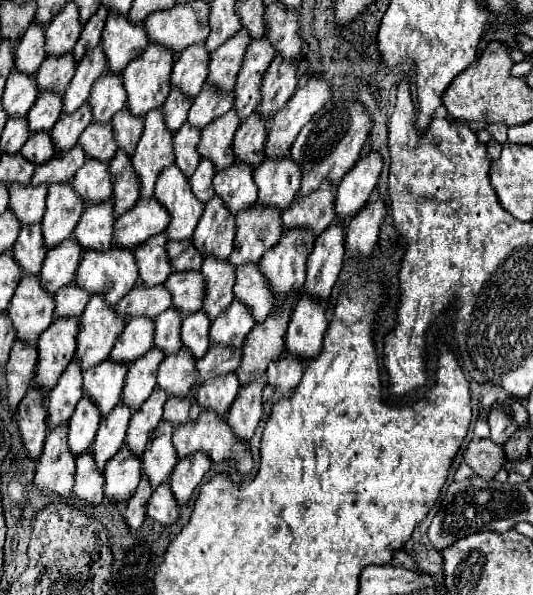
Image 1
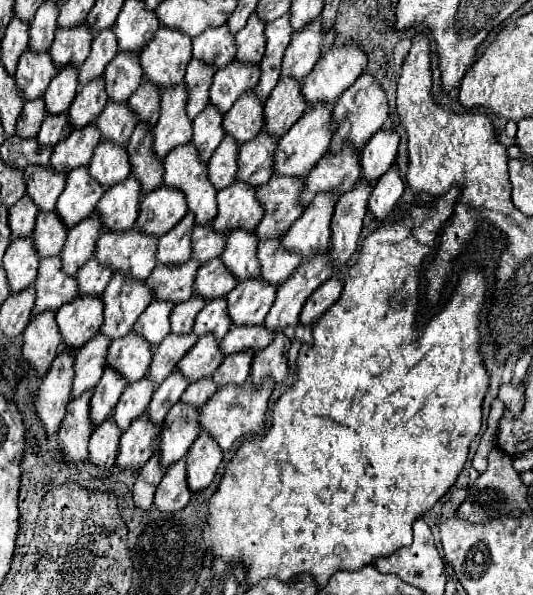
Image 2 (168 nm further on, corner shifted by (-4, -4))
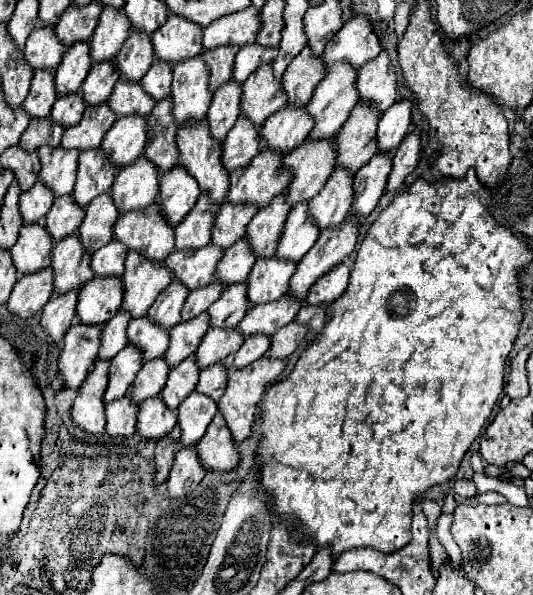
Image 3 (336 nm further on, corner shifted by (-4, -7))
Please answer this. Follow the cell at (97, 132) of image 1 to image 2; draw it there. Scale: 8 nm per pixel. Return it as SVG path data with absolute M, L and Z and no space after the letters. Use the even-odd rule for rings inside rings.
M108 101L104 111L98 115L96 127L100 129L104 141L110 141L114 145L126 145L126 141L130 139L136 127L136 119L134 119L134 113L126 107L128 105L124 103Z

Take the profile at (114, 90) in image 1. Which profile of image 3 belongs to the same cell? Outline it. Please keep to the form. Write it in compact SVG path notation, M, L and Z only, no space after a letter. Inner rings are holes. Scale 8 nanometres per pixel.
M132 32L116 56L120 74L132 82L138 82L148 72L152 62L154 46L150 44L150 36L146 36L144 32Z

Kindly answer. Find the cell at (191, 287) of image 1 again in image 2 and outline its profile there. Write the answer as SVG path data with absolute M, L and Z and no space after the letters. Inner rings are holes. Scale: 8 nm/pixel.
M212 259L200 265L194 279L194 295L204 297L206 301L226 297L230 289L236 287L236 279L226 271L220 259Z

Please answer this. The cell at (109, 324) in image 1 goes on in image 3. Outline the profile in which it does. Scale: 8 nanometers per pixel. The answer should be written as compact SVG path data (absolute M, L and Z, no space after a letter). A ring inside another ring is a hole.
M128 252L126 272L122 278L124 278L122 308L128 310L132 318L140 318L146 316L156 296L172 282L174 276L170 276L170 272L162 268L162 264L150 264L146 256Z

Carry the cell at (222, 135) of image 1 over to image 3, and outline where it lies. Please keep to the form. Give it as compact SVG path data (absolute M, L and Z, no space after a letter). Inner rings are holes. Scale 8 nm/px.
M272 64L260 66L244 82L242 94L242 112L262 126L268 116L282 110L288 104L286 92L282 92L282 80L274 78Z

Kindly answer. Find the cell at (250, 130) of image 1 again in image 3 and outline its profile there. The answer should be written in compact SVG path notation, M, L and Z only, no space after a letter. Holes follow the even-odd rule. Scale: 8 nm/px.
M304 48L286 68L282 84L292 106L306 106L312 98L314 88L324 78L320 56L310 56L310 48Z

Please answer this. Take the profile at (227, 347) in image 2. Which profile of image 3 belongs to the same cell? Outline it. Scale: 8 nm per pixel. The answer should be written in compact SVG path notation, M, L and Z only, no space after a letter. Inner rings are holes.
M284 294L284 298L278 298L272 304L258 304L258 308L248 308L248 314L238 324L238 330L244 336L252 336L258 332L272 336L296 318L300 306L304 306L304 300L298 300L290 294Z

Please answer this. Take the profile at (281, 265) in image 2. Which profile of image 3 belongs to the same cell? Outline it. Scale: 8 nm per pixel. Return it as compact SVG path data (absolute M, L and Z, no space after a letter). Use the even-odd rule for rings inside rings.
M298 204L298 208L292 208L282 238L278 242L278 250L276 250L276 258L282 260L294 260L300 262L302 256L314 246L314 242L318 240L320 232L318 228L314 228L314 224L310 224L310 216L306 216L306 204Z

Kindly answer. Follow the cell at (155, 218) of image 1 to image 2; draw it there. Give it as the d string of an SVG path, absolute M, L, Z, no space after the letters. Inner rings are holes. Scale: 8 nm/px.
M160 187L152 193L146 193L140 201L140 213L134 223L138 231L150 237L162 237L168 233L182 217L188 213L182 193L174 189Z

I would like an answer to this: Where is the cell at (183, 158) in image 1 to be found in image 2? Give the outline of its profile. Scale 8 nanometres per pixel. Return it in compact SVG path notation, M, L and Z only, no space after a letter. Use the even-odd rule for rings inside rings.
M206 105L206 109L192 121L192 129L194 129L192 143L198 151L200 161L206 163L208 157L214 153L214 149L224 139L222 115L218 113L218 109L214 109L214 105Z

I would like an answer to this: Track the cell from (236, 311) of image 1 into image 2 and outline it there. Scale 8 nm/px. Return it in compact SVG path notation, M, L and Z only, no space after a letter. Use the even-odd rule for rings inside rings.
M250 279L236 285L228 295L228 315L232 325L262 325L266 313L272 307L276 297L274 285L264 283L262 279Z

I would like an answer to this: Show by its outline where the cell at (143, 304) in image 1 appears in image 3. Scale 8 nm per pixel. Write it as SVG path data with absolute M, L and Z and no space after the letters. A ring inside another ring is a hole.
M208 244L206 248L194 248L194 252L178 252L174 250L166 258L166 266L174 272L174 278L182 280L190 290L202 288L210 284L214 276L214 268L222 258L224 248Z

